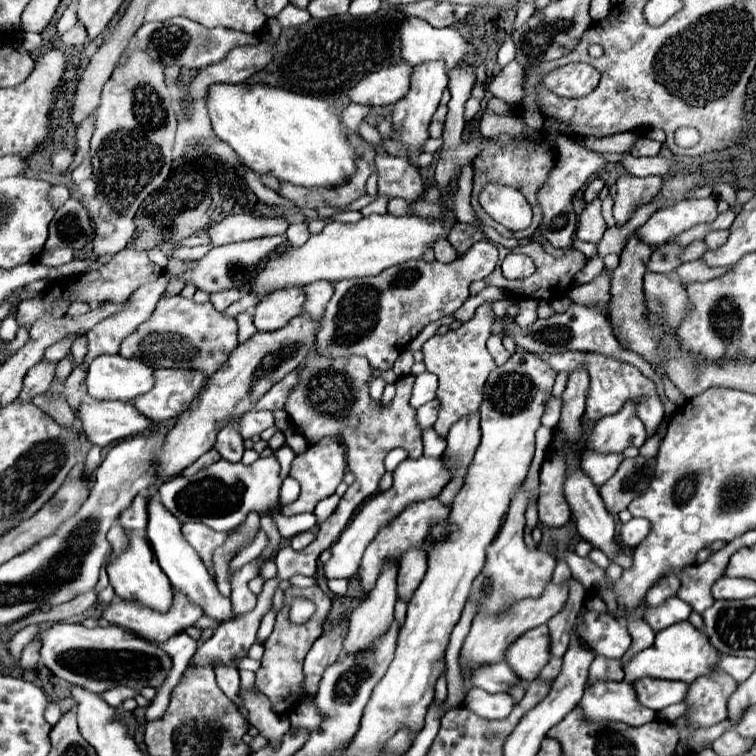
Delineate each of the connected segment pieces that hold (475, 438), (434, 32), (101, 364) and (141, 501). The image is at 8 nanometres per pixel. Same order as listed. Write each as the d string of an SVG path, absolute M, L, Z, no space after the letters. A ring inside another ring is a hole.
M479 413L463 417L451 427L447 435L447 449L443 453L443 461L451 471L451 479L435 497L441 505L445 507L453 505L455 493L459 493L459 489L463 487L463 475L467 475L467 467L473 461L473 453L479 445L479 439L481 439Z
M405 17L403 21L399 21L399 45L401 45L401 55L409 65L419 65L425 61L443 59L447 63L447 69L453 69L465 55L473 55L475 65L483 63L483 59L477 55L477 49L469 41L465 41L455 27L437 29L417 17Z
M99 355L87 371L87 393L93 399L129 401L153 387L153 369L139 359Z
M137 495L131 503L131 507L127 507L121 517L119 523L123 529L129 531L143 531L147 527L147 495Z

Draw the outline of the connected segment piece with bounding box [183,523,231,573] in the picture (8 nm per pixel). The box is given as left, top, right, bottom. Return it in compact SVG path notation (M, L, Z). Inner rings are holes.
M185 523L183 535L189 541L189 545L199 553L201 561L207 565L207 571L213 573L213 553L217 547L221 547L227 541L231 531L217 533L203 523Z

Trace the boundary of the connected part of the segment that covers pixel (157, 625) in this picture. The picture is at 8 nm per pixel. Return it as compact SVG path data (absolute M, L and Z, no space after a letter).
M173 589L173 603L171 603L171 609L167 613L159 613L159 611L153 611L153 609L147 609L145 605L141 603L133 603L133 601L125 601L125 599L119 599L119 601L111 601L109 605L103 605L103 619L107 619L109 623L113 625L119 625L151 643L163 643L167 641L169 637L177 635L177 633L183 633L187 627L191 627L201 615L203 611L199 609L199 605L187 601L187 595L181 593L179 589Z

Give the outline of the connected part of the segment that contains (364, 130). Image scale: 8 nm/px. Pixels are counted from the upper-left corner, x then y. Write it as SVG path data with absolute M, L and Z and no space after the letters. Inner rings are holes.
M363 122L360 126L360 134L369 143L376 145L381 144L381 136L377 128L368 125L365 122Z

